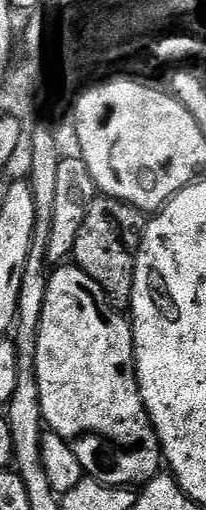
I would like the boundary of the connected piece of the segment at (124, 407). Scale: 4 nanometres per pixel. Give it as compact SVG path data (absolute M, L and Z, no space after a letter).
M66 266L55 267L58 269L55 272L53 269L46 281L44 310L40 318L38 341L36 342L36 366L34 369L36 370L36 382L40 386L42 419L49 431L55 432L56 435L68 442L72 454L76 454L76 462L80 462L83 473L89 479L99 480L101 484L111 484L117 488L144 486L152 477L159 475L164 464L164 457L162 455L162 444L158 441L154 424L150 420L149 414L146 413L146 407L138 389L138 377L134 375L134 330L131 321L121 311L115 309L110 299L104 294L104 290L100 290L100 286L96 286L96 282L92 282L92 278L88 278L88 274L84 274L84 270L80 270L77 266L62 267Z

